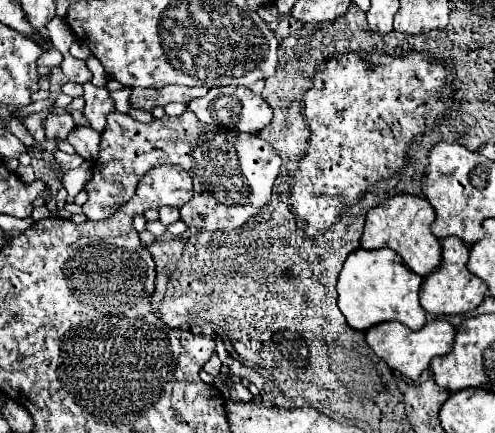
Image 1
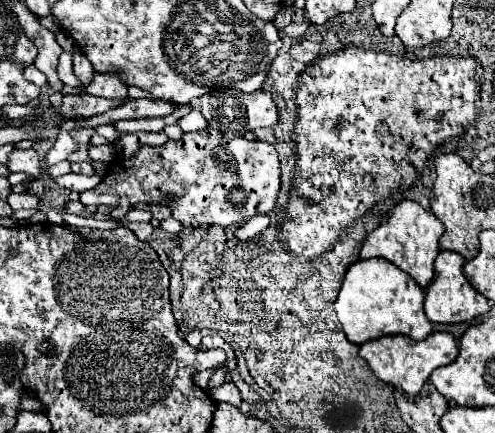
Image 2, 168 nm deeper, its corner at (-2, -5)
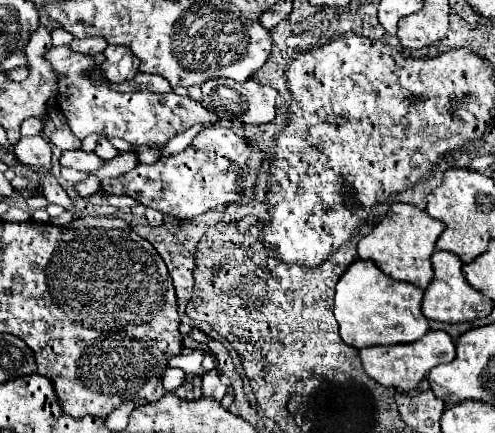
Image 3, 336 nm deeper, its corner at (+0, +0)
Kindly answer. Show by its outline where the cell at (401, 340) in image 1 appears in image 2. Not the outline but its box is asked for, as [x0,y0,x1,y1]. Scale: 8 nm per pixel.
[359,331,457,395]

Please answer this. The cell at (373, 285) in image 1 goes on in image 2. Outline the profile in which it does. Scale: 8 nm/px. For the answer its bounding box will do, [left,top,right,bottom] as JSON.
[335,259,433,345]

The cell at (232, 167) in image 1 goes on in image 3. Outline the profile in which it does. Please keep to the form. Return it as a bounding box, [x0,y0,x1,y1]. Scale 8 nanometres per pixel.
[101,126,265,220]

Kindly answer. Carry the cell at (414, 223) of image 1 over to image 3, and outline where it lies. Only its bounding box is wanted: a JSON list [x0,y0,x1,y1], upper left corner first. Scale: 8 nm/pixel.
[357,204,445,288]

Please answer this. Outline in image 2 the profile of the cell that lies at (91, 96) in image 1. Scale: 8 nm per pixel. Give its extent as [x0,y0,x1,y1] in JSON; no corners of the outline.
[85,73,127,99]

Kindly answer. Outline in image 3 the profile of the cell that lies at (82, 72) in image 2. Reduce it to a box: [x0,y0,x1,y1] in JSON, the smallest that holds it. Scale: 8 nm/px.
[69,38,107,56]

